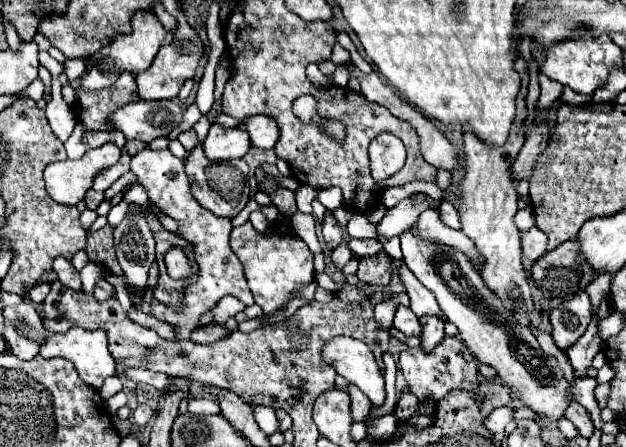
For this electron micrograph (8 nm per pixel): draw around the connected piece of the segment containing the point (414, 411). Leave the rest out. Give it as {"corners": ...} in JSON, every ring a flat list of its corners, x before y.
{"corners":[[404,389,400,393,398,403,396,403,394,415,396,415,398,421,406,421,406,419,410,419,414,415,432,415,434,407,436,407,436,403,418,403,414,399,414,395,410,395,410,391]]}

